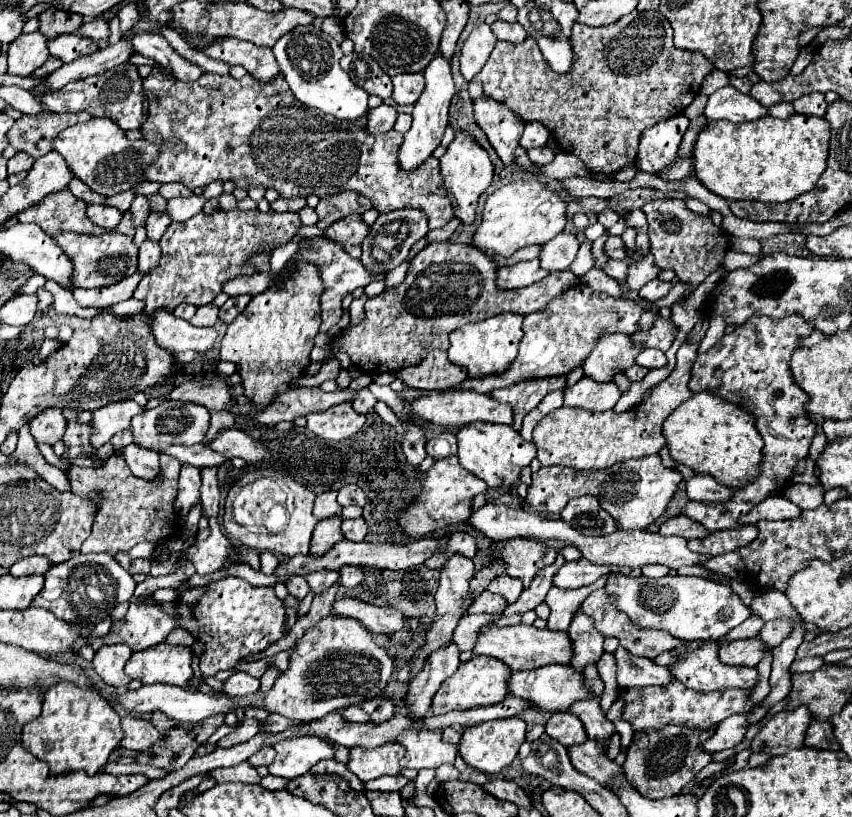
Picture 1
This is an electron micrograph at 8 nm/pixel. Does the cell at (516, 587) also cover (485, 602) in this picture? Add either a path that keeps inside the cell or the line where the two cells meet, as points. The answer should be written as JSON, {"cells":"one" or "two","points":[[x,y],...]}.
{"cells":"two","points":[[487,590],[491,591],[492,593],[502,595],[502,597],[504,597],[504,599],[506,599],[506,601],[509,604]]}

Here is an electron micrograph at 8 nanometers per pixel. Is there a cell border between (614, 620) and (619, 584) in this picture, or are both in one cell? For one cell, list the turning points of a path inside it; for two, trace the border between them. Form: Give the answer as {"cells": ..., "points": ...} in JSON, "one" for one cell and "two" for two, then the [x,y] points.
{"cells":"two","points":[[605,588],[615,598],[618,609],[624,612],[634,625],[641,628],[667,631],[671,638]]}

